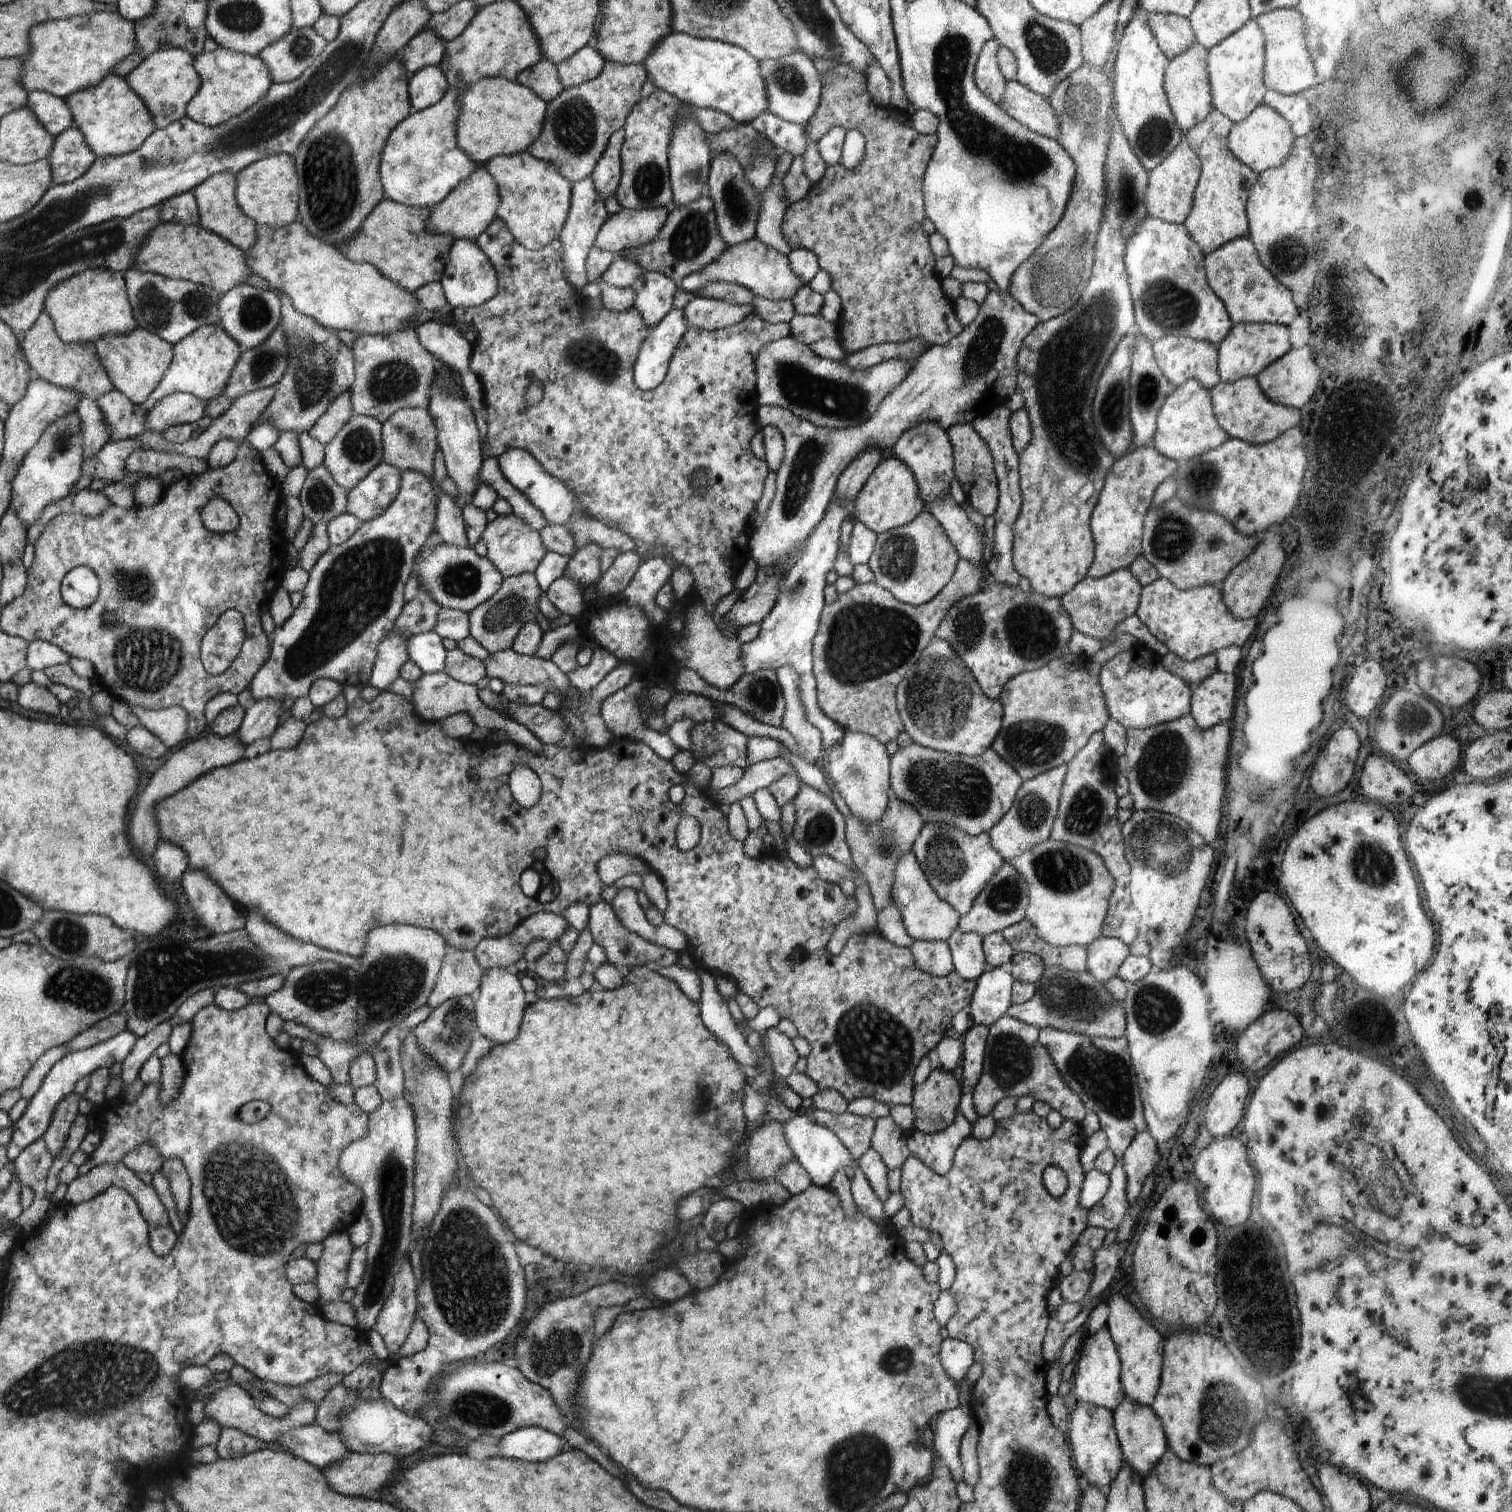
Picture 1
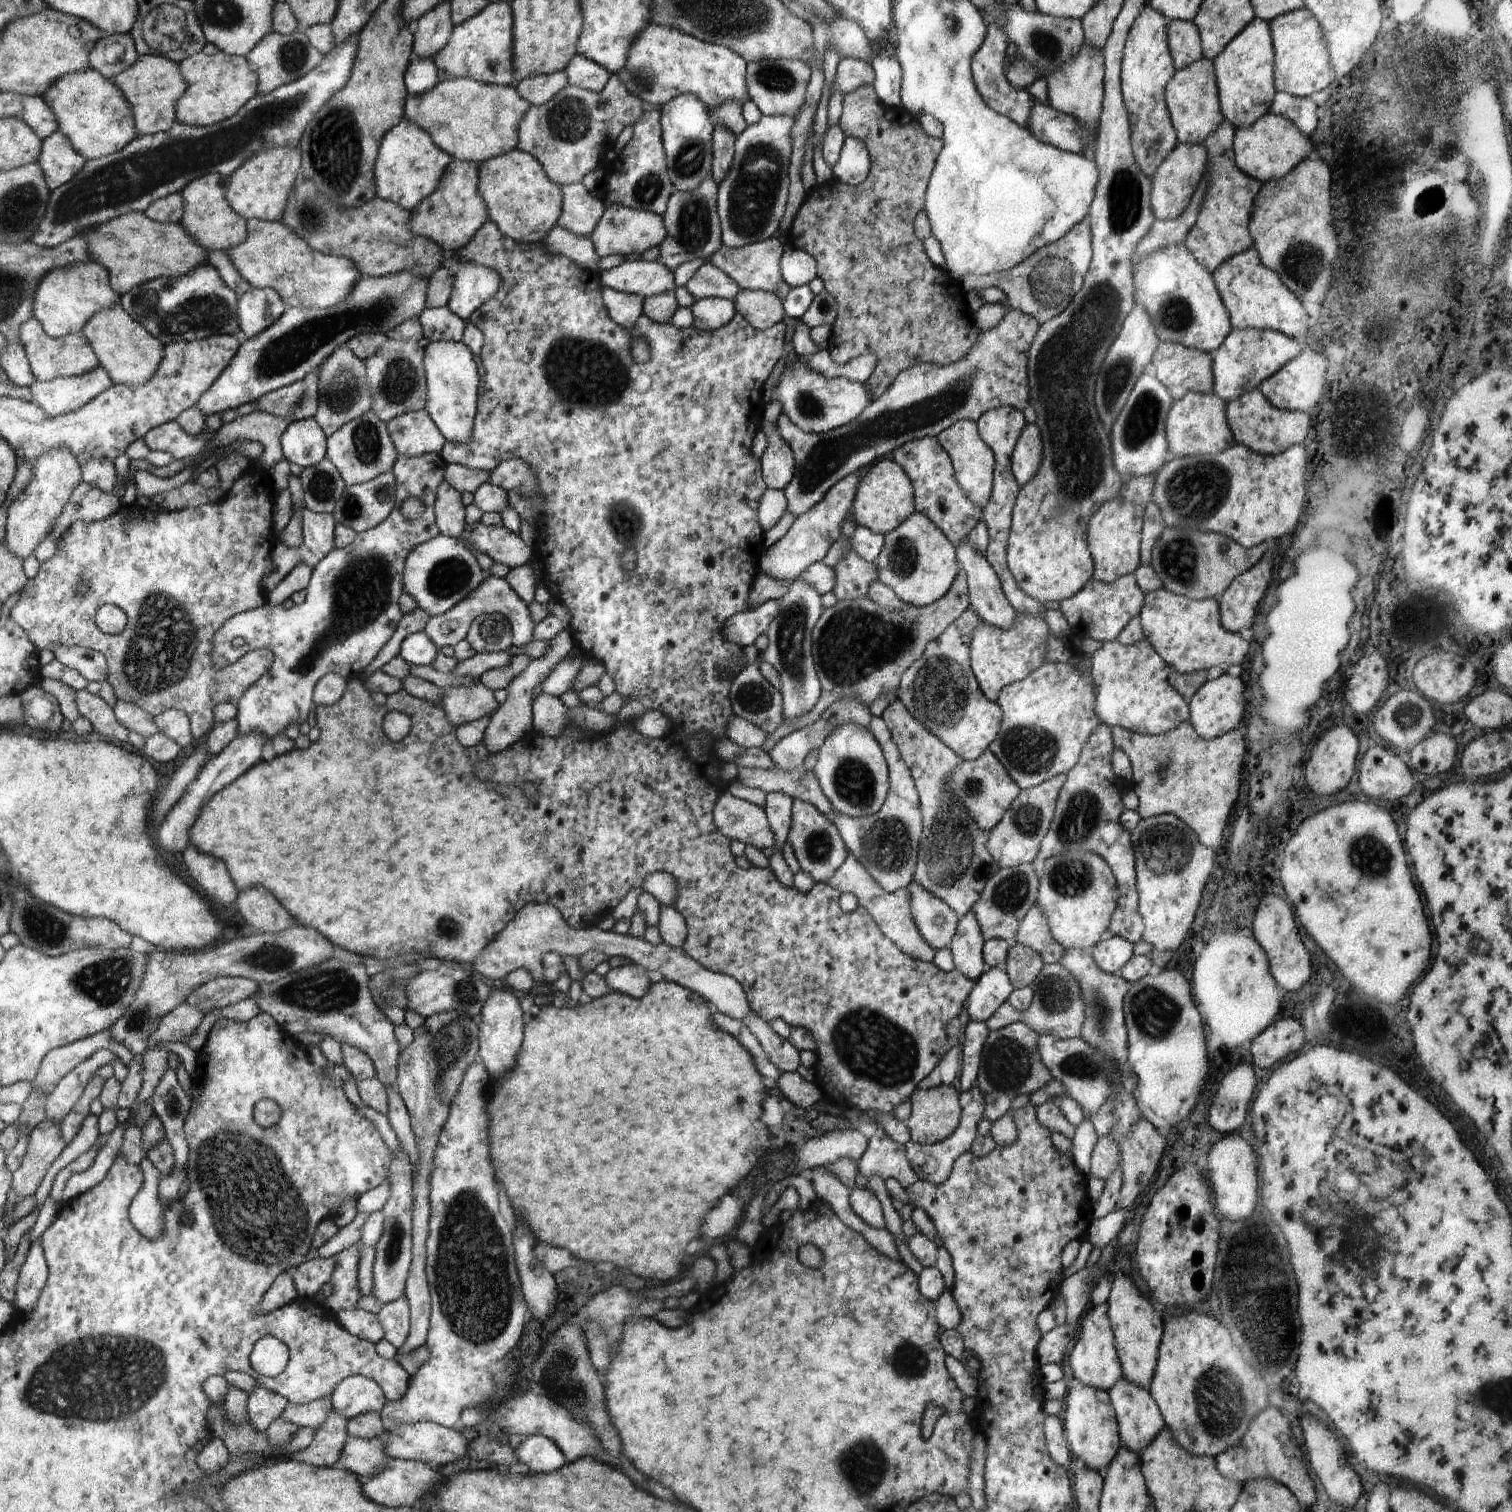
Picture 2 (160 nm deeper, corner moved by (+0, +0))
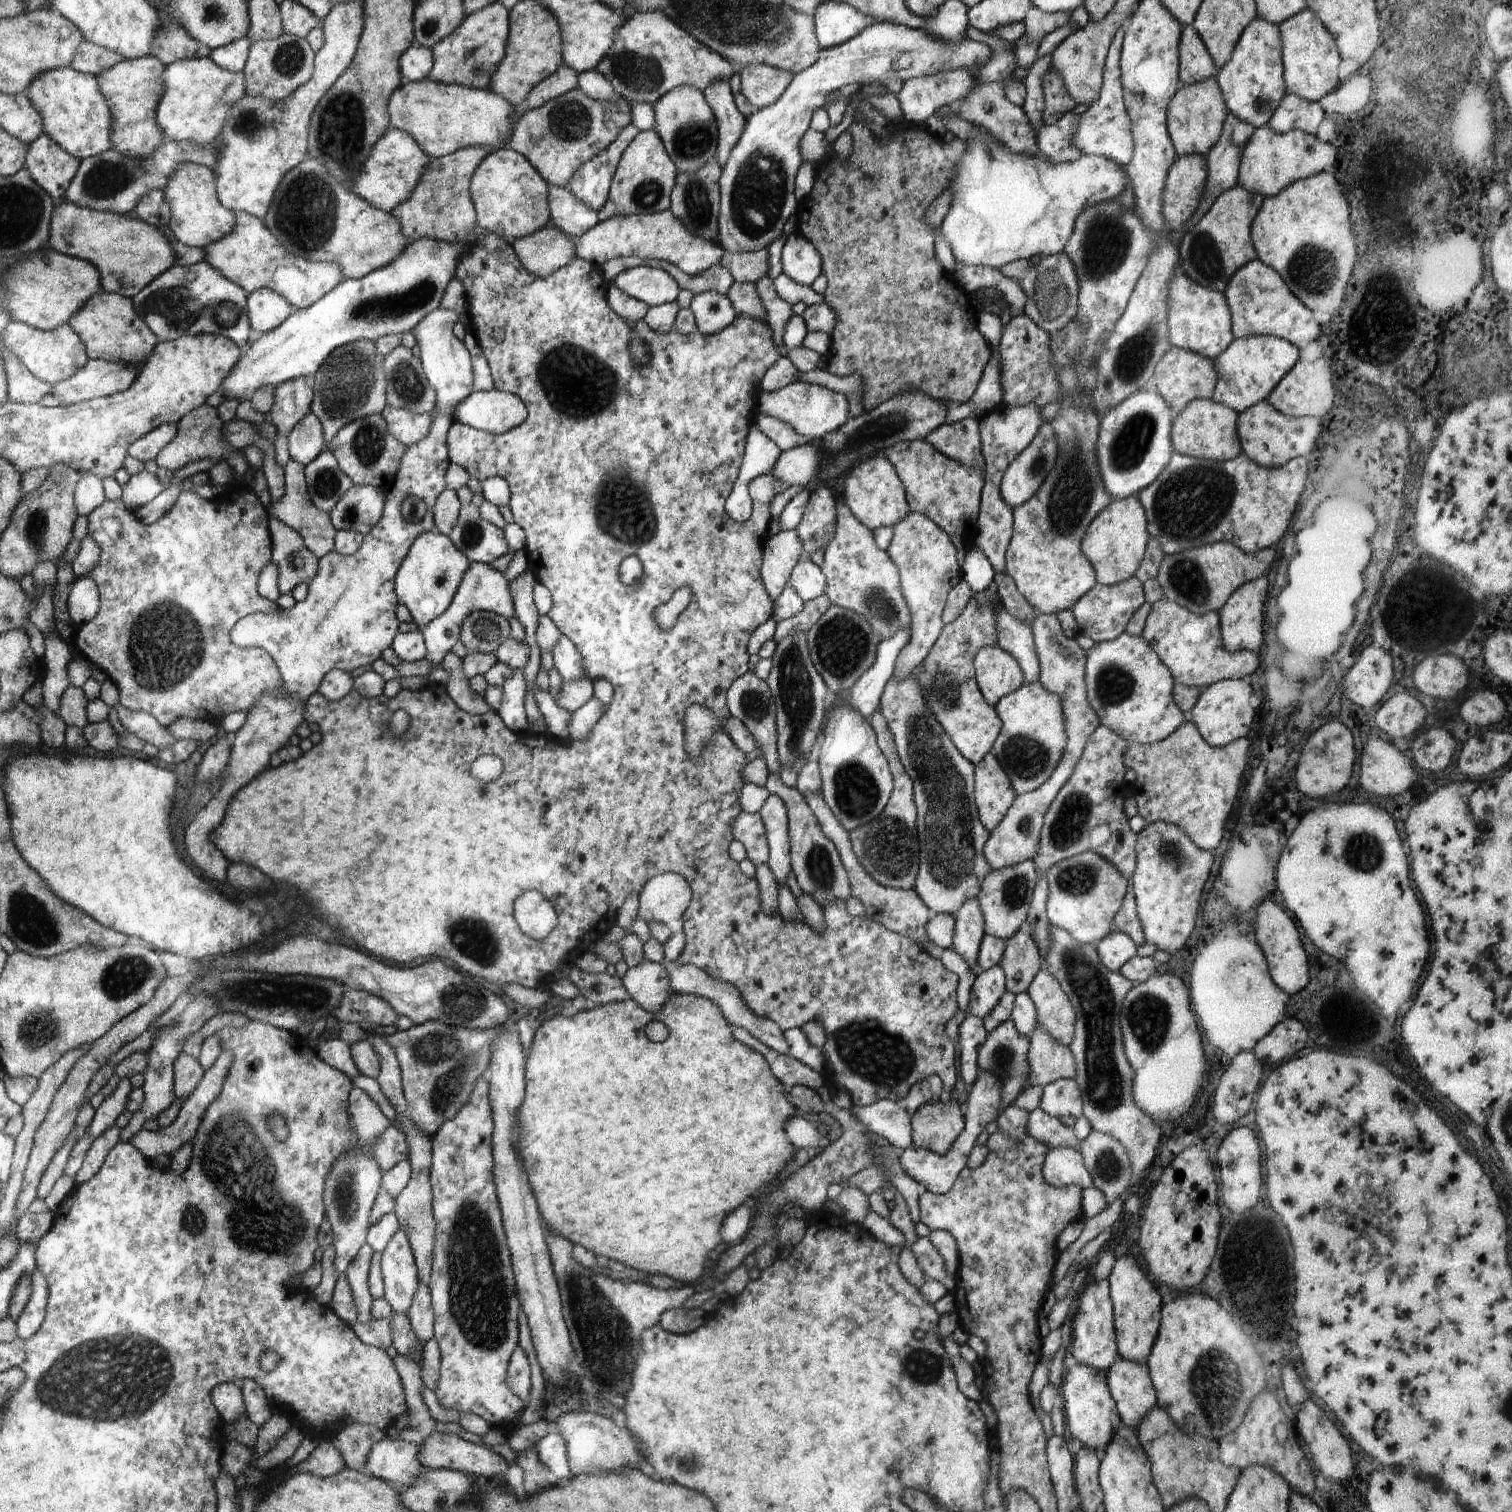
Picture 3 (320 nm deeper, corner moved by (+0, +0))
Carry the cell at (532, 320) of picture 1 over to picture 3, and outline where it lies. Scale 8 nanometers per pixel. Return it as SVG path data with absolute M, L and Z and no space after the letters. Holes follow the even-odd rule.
M485 232L479 244L474 247L469 245L461 260L457 261L456 278L460 279L465 288L472 331L489 364L494 389L518 396L527 408L527 417L522 424L503 435L493 435L455 421L447 435L451 462L460 465L470 478L480 482L493 476L507 480L511 490L508 506L513 514L513 522L522 528L527 538L524 550L529 556L527 568L534 572L537 582L551 592L553 605L547 615L561 634L572 640L583 655L583 674L586 678L590 682L607 680L613 688L613 699L596 722L588 740L582 742L570 738L565 740L547 732L545 744L542 745L538 733L531 731L528 734L529 729L522 731L518 739L518 734L513 733L494 710L483 715L467 713L451 699L444 687L434 684L422 686L414 692L410 689L402 689L392 698L382 694L369 699L352 690L339 701L329 701L322 693L315 692L303 704L303 718L307 721L317 721L322 742L314 746L310 752L306 752L302 760L282 764L280 768L272 768L272 772L264 772L264 776L260 776L256 784L244 788L244 792L236 796L236 804L232 804L232 812L228 812L228 824L220 828L220 836L216 836L216 844L220 844L224 852L228 852L228 860L248 862L260 868L270 878L296 886L306 900L316 902L326 912L326 918L332 924L340 926L344 934L354 938L356 944L362 946L359 949L367 954L380 956L384 960L390 960L390 964L398 964L398 966L412 962L420 956L454 960L461 971L489 980L490 984L496 985L499 989L506 983L518 983L528 988L543 988L556 982L560 978L558 972L563 963L571 965L574 957L590 950L614 925L618 924L618 912L630 896L640 894L642 886L648 882L646 874L648 878L652 878L654 870L672 870L672 873L678 873L688 881L693 894L681 920L685 945L677 962L694 965L713 979L732 984L754 1014L774 1021L783 1031L802 1027L809 1020L823 1022L827 1041L822 1048L825 1067L820 1074L832 1096L839 1088L843 1088L848 1091L856 1107L865 1107L880 1099L902 1102L914 1083L921 1083L932 1074L938 1074L943 1086L953 1090L956 1084L956 1056L954 1056L954 1043L946 1034L945 1028L947 1022L959 1009L958 975L950 972L940 959L931 957L907 936L889 931L882 924L866 916L854 918L848 912L847 902L844 899L822 906L826 923L824 933L810 929L803 920L800 923L789 923L779 913L770 916L762 912L756 879L748 878L740 870L739 863L729 855L729 844L734 839L733 822L743 810L739 800L743 786L746 784L743 777L744 768L750 757L732 742L723 729L714 734L698 762L690 760L684 750L684 710L696 703L710 708L721 720L731 715L726 702L727 690L734 680L750 670L747 649L750 635L773 614L772 600L766 592L761 575L763 547L769 536L769 522L772 520L771 502L777 494L784 492L789 486L786 483L776 482L772 474L760 475L756 478L758 484L750 482L748 485L752 510L747 521L736 522L725 509L726 499L739 475L750 425L754 423L760 410L759 382L768 367L771 367L781 355L773 341L770 326L759 319L736 317L730 326L715 335L702 334L698 329L687 335L675 330L661 334L656 333L642 319L635 324L635 338L645 344L649 359L637 365L631 352L632 328L611 308L607 300L609 285L599 264L575 257L570 264L557 270L551 277L538 278L519 260L518 254L512 248L512 242L505 241L495 233ZM634 375L641 375L644 378L645 389L640 396L630 398L630 395L626 394L626 384ZM630 555L637 556L642 561L643 575L638 584L625 585L619 577L619 566L624 558ZM682 586L690 588L692 594L690 602L680 613L675 626L669 632L664 632L652 617L652 610L670 600L672 594ZM400 709L410 717L410 726L402 736L392 736L388 728L390 717ZM482 755L496 755L503 762L501 775L490 784L482 784L470 776L470 765ZM524 890L536 890L552 903L557 914L557 923L550 938L544 940L530 938L520 930L517 920L512 916L512 904Z

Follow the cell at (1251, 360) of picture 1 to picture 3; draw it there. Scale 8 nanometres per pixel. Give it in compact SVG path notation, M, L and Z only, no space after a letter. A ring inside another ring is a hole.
M1252 335L1234 339L1228 348L1214 359L1217 385L1212 399L1237 413L1246 411L1260 401L1267 400L1274 387L1298 362L1298 358L1299 348L1281 338Z

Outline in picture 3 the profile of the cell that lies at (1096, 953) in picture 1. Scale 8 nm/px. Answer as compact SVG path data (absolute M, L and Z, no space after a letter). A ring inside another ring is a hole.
M1113 930L1100 942L1095 944L1101 964L1111 971L1118 972L1119 968L1137 955L1137 944L1122 931Z

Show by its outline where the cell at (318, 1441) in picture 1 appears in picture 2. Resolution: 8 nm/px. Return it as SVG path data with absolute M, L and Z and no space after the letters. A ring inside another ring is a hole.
M387 1434L369 1439L347 1437L338 1468L353 1472L361 1479L375 1477L389 1466L392 1456L387 1451Z

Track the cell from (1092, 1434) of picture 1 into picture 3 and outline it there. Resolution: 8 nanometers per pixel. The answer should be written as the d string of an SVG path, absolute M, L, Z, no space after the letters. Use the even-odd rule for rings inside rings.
M1082 1363L1065 1370L1063 1382L1060 1386L1059 1400L1070 1434L1078 1438L1083 1444L1082 1446L1088 1447L1094 1452L1098 1448L1106 1450L1114 1433L1121 1427L1122 1419L1116 1401L1112 1398L1108 1388L1105 1372Z

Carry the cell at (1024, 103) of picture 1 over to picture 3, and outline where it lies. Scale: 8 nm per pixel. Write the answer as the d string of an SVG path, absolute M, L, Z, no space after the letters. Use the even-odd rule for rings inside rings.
M1116 34L1110 43L1103 70L1103 85L1101 86L1099 99L1093 102L1084 114L1079 116L1079 127L1073 137L1073 143L1083 150L1083 154L1111 158L1124 168L1132 160L1135 144L1131 120L1125 109L1123 88L1121 87L1119 60L1123 36L1124 34Z

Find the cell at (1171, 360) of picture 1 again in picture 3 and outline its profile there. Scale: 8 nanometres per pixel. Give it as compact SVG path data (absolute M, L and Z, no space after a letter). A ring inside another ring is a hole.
M1173 346L1157 362L1154 371L1157 392L1174 414L1180 414L1194 399L1212 399L1217 385L1215 361L1201 354Z

